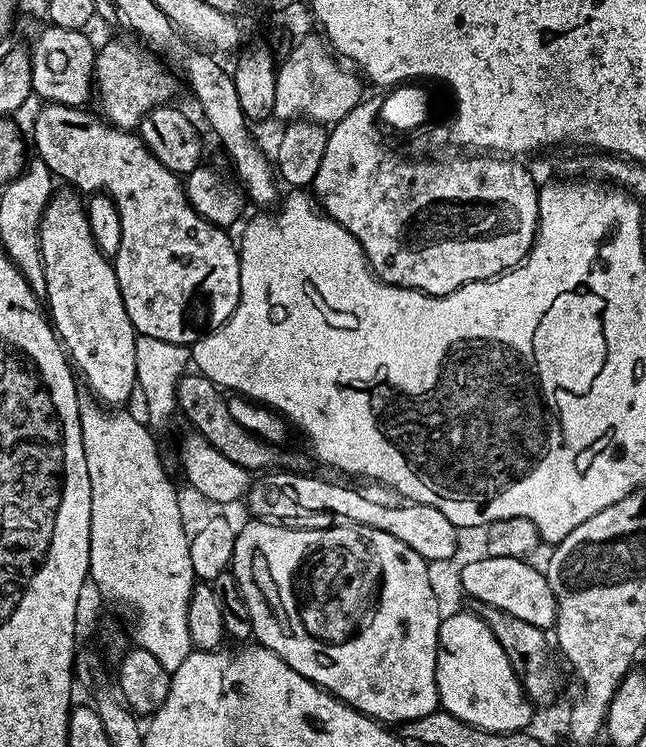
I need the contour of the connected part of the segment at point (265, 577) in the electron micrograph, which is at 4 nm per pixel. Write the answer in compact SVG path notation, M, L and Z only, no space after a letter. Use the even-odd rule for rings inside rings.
M264 518L249 521L237 531L230 571L250 610L252 636L263 647L374 720L399 725L440 708L436 647L442 611L428 577L429 561L398 538L370 526L341 522L330 528L297 528Z

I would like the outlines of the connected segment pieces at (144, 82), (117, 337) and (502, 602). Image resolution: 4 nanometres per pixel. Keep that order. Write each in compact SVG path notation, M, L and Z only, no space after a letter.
M108 40L104 45L99 45L94 88L98 93L98 100L100 96L99 111L113 128L139 129L140 119L147 112L173 99L171 96L176 92L177 77L167 67L160 68L159 59L156 61L152 58L153 53L147 47L139 48L138 45L127 44L124 40Z
M53 191L41 218L46 312L75 371L82 380L84 375L93 392L89 393L105 406L124 406L129 403L131 390L136 386L134 350L138 333L130 322L130 314L126 314L113 261L95 244L85 201L75 191L64 191L68 192Z
M480 554L460 572L460 584L468 596L477 600L477 605L489 604L498 610L506 610L514 614L514 618L522 618L522 622L530 622L530 626L551 629L556 622L556 599L550 590L550 582L543 571L528 564L527 559L494 558Z

